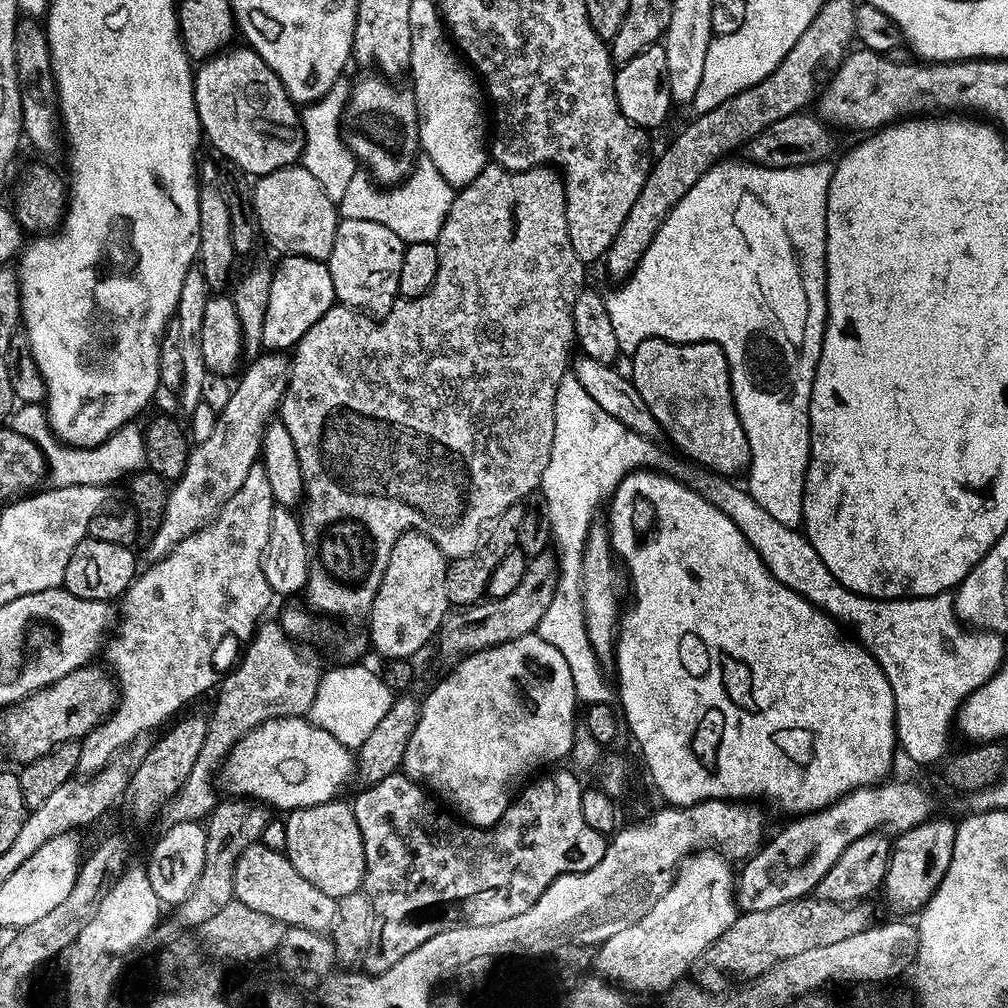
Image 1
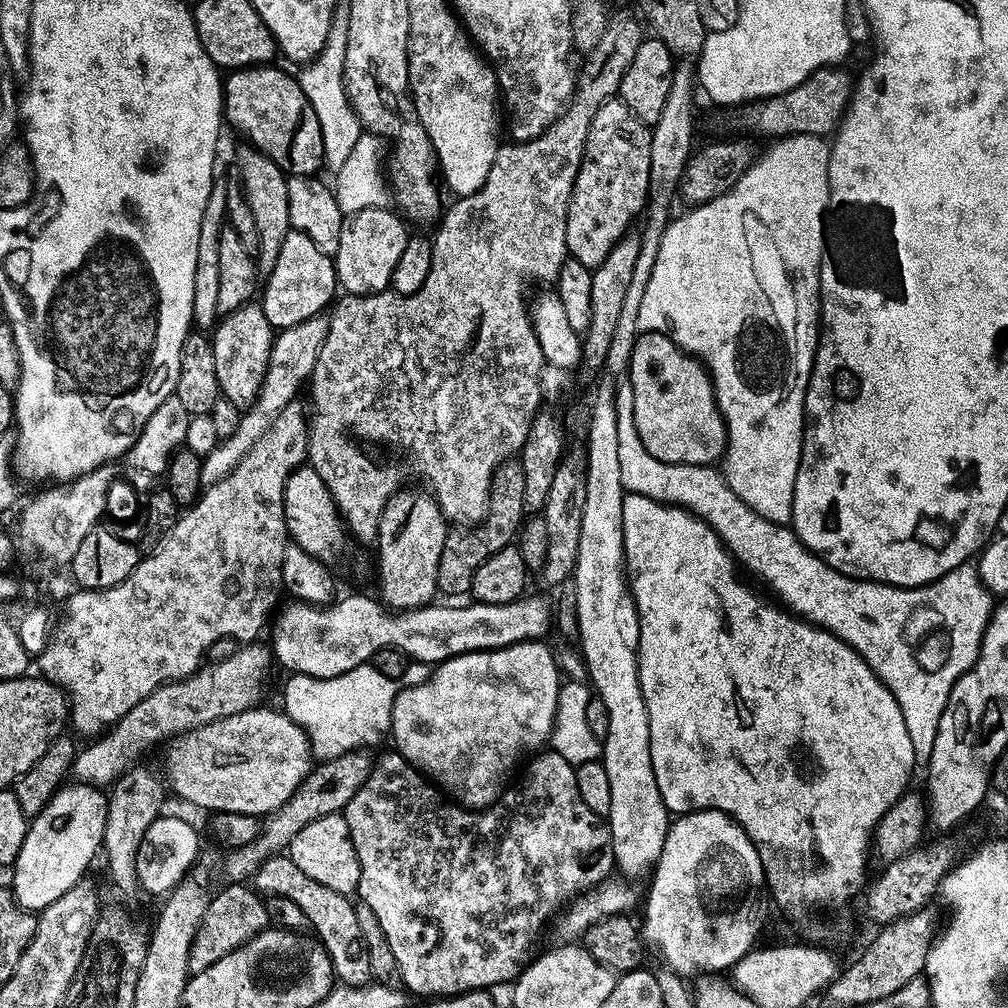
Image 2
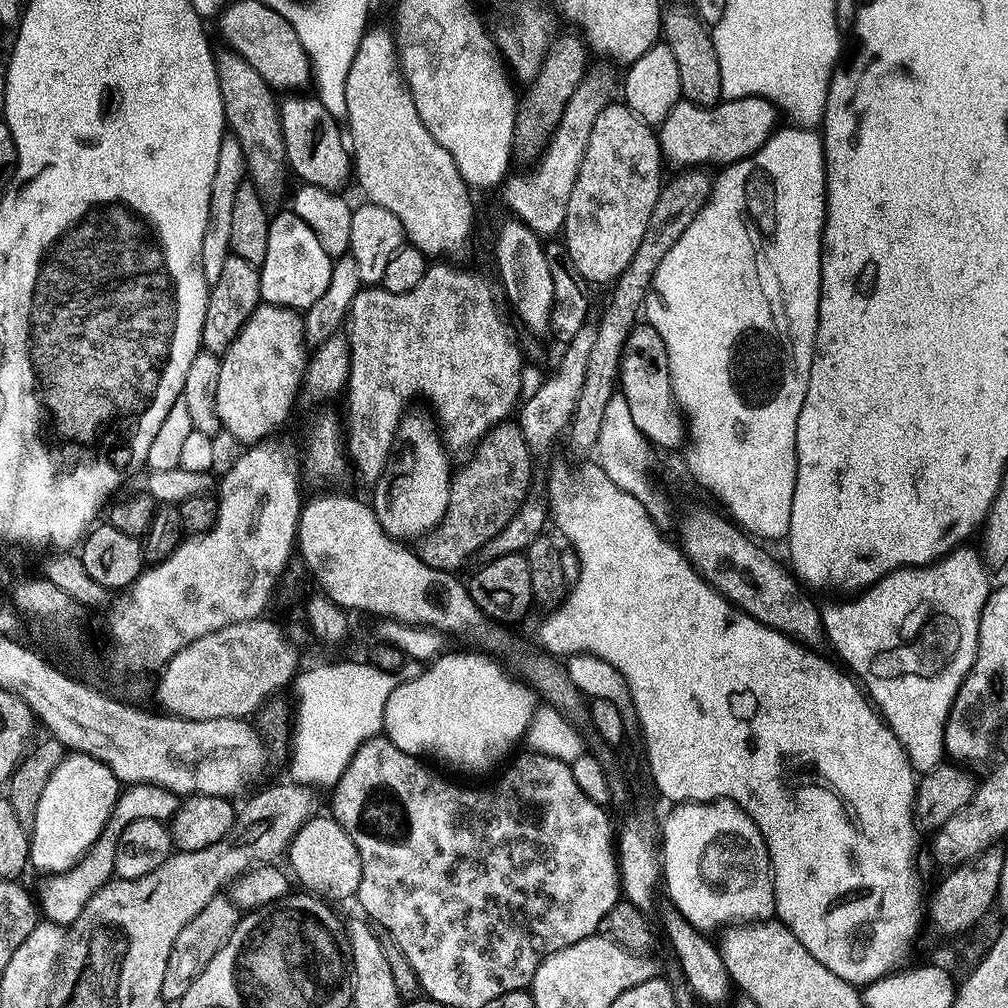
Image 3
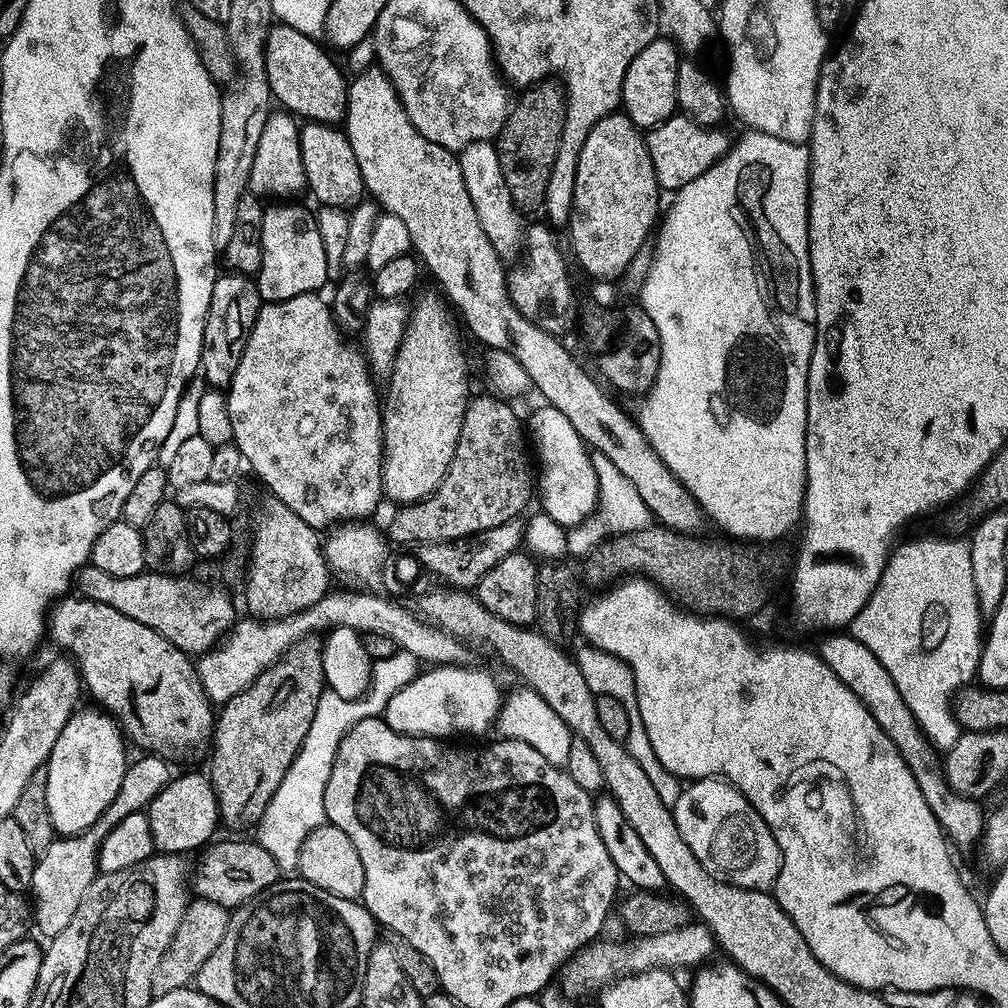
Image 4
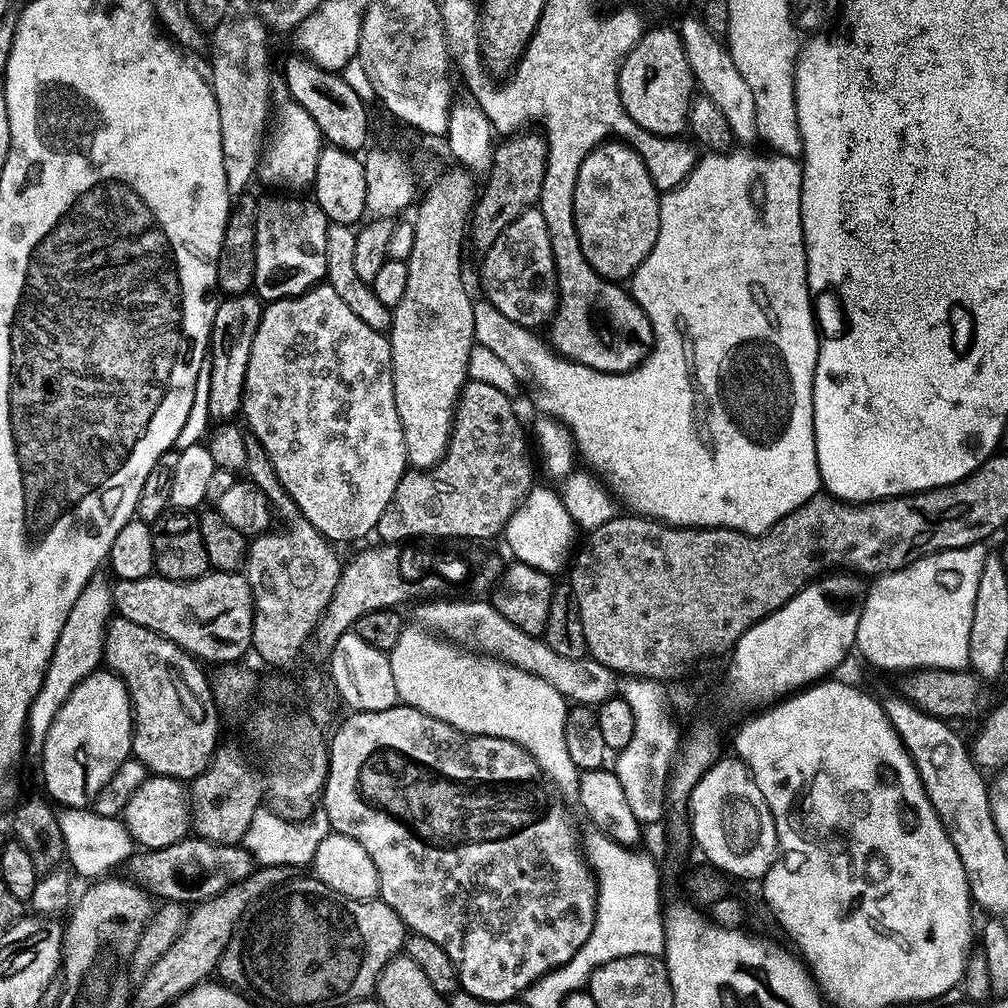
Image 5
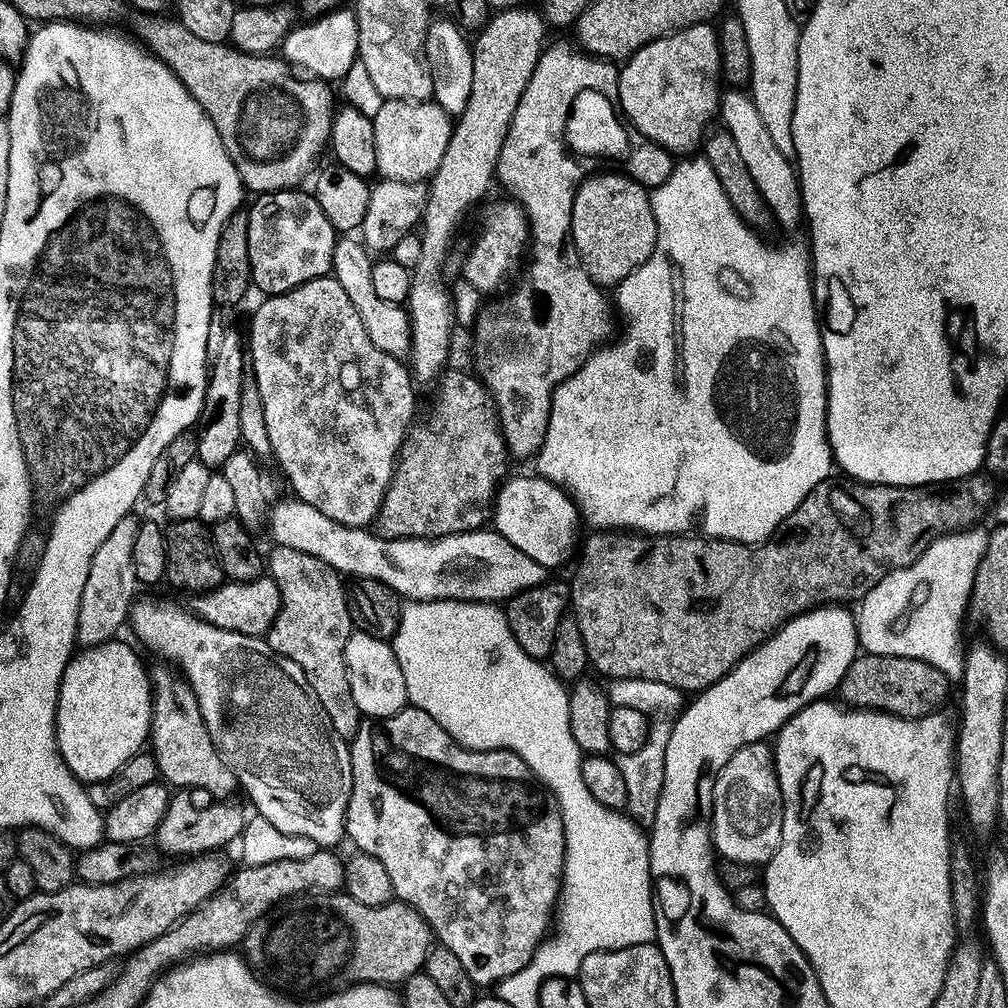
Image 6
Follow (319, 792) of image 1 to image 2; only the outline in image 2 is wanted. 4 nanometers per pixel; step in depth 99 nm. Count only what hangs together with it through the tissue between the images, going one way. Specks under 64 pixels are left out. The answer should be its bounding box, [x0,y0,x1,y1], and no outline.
[163,706,314,818]

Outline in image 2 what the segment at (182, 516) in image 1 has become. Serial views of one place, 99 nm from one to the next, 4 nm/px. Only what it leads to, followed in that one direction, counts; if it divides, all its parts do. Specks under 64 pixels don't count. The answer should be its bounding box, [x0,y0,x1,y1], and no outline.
[202,314,328,486]

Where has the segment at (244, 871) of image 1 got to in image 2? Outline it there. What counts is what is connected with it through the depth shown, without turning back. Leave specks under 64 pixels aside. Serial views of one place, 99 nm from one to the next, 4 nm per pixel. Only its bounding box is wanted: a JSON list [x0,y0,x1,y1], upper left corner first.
[254,854,372,988]

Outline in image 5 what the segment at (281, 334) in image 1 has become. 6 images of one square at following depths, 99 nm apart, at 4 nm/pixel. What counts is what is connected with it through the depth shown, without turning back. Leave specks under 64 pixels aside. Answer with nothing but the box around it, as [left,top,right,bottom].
[254,195,330,302]

